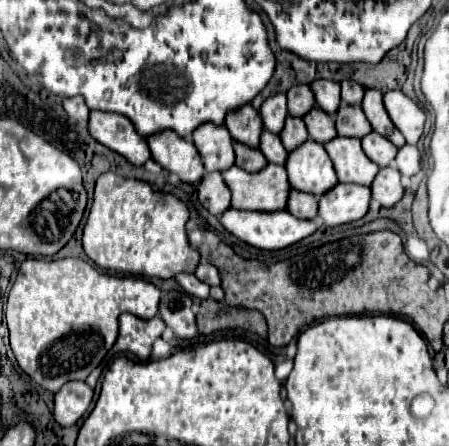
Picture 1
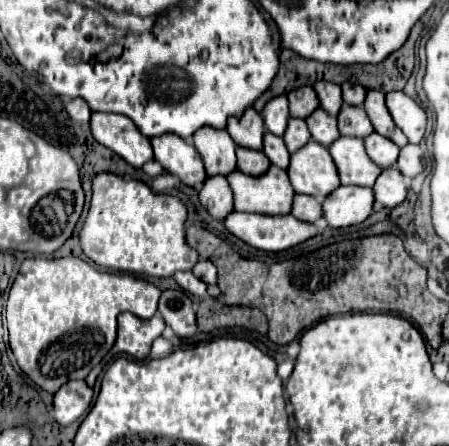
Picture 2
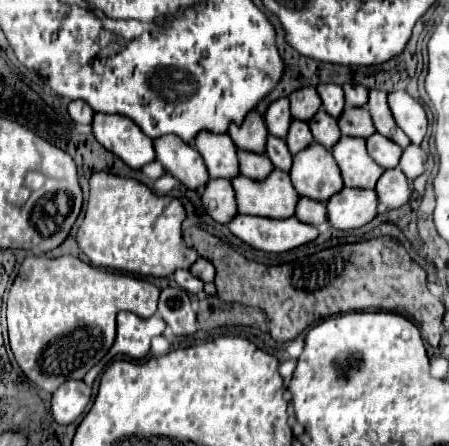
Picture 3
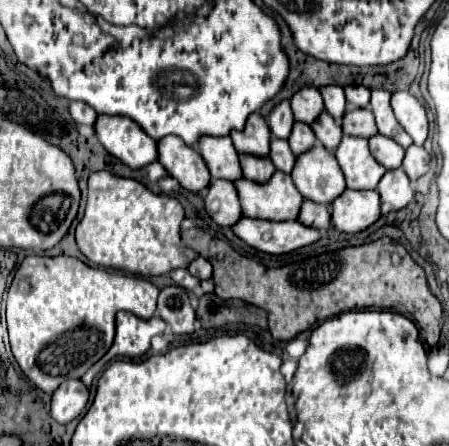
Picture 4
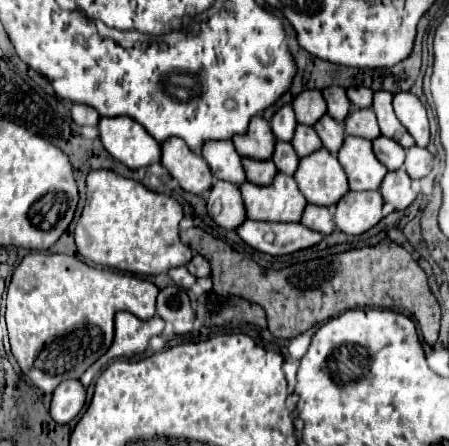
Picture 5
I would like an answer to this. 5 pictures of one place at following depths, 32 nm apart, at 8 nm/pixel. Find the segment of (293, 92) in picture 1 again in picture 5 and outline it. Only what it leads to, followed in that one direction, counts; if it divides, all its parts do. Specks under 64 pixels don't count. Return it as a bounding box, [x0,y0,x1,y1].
[292,90,326,126]

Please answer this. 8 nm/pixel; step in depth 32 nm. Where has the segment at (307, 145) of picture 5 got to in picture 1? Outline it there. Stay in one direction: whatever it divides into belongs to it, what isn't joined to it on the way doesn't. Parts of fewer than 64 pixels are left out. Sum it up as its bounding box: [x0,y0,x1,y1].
[280,116,308,152]

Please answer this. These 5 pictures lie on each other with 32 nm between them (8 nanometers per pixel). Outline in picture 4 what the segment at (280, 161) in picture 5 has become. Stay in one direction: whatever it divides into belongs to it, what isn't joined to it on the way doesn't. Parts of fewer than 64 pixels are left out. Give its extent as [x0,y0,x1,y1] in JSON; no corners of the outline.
[270,138,296,174]

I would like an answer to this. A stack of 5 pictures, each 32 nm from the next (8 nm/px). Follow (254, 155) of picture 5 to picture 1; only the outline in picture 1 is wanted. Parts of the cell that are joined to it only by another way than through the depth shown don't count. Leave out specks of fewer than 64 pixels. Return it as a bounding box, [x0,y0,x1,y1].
[226,104,264,148]

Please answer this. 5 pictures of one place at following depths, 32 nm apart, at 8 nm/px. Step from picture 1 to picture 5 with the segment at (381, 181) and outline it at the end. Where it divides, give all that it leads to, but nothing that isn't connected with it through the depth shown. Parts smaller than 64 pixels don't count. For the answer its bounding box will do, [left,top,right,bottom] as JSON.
[380,168,416,210]

